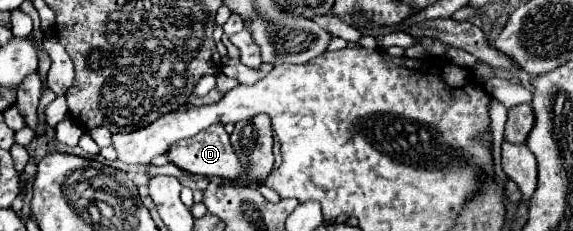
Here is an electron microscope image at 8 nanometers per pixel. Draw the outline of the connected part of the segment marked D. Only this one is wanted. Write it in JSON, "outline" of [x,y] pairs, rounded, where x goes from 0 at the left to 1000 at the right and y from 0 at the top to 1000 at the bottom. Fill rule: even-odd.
{"outline":[[[370,541],[360,567],[349,567],[349,584],[339,584],[332,602],[318,602],[304,619],[293,645],[293,688],[311,714],[314,732],[325,732],[342,758],[377,758],[377,766],[401,766],[412,775],[412,758],[433,749],[433,723],[419,697],[419,680],[408,662],[408,636],[398,602],[398,576],[391,541]]]}

